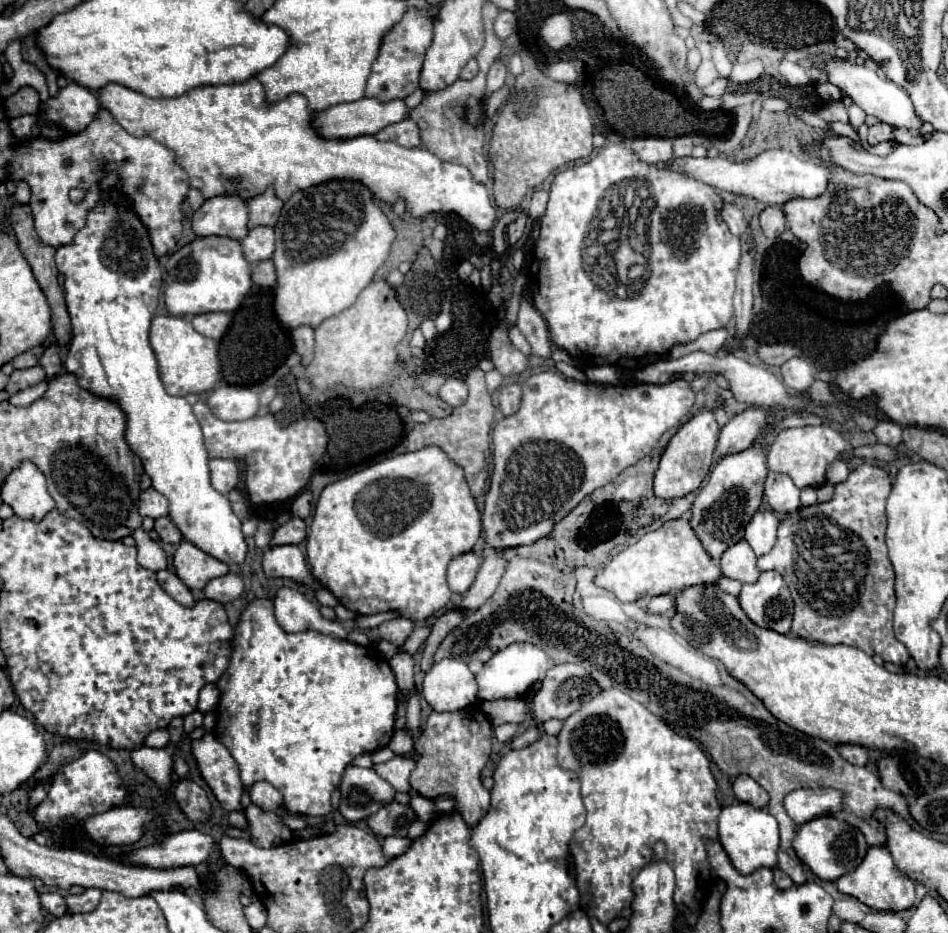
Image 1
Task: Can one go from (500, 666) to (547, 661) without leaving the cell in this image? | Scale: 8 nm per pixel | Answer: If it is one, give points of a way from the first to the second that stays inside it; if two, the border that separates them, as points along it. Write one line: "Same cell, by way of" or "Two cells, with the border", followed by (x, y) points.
Same cell, by way of (523, 660)

